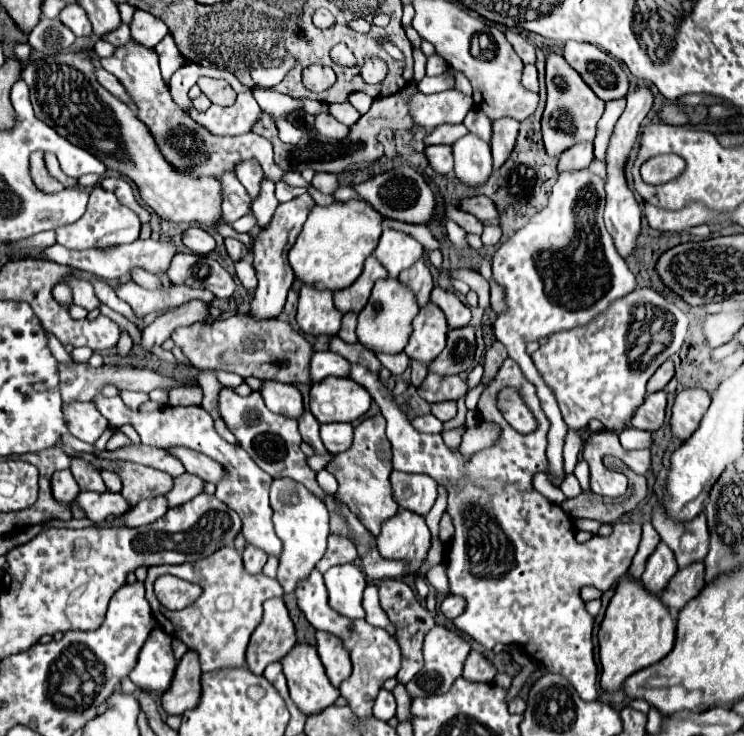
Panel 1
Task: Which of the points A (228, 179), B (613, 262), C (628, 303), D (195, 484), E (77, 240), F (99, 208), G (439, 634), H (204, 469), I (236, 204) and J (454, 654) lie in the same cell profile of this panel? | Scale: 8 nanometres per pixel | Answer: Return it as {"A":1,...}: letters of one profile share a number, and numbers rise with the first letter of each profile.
{"A":1,"B":2,"C":3,"D":4,"E":5,"F":5,"G":6,"H":7,"I":1,"J":6}

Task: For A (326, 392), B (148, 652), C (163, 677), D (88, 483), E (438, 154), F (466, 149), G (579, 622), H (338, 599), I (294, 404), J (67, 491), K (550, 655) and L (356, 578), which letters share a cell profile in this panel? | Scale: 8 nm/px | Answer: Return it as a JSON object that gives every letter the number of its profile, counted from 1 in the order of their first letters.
{"A":1,"B":2,"C":2,"D":3,"E":4,"F":5,"G":6,"H":7,"I":8,"J":9,"K":6,"L":7}

